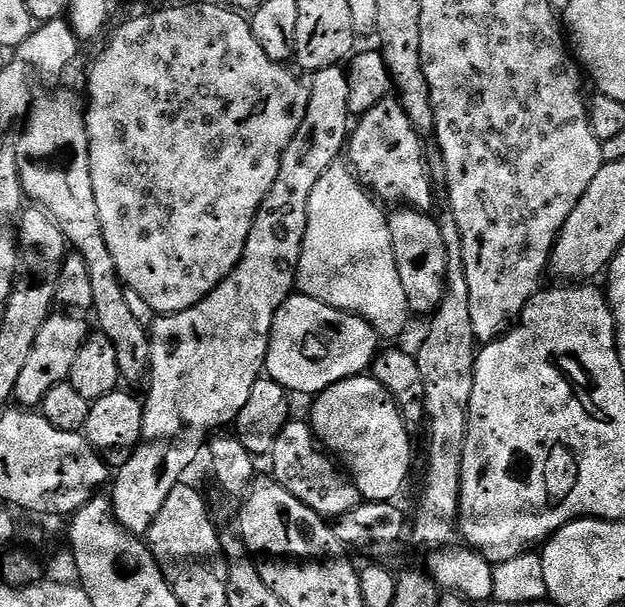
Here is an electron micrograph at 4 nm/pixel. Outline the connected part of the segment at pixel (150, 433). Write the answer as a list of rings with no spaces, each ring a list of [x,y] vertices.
[[[342,65],[330,66],[314,71],[310,78],[305,120],[301,120],[301,128],[297,128],[291,143],[285,148],[277,180],[273,180],[273,188],[269,188],[269,196],[265,196],[253,220],[253,228],[249,232],[249,240],[245,244],[241,260],[235,265],[233,272],[225,276],[223,283],[213,288],[213,292],[209,292],[205,300],[188,310],[156,317],[155,325],[150,327],[151,387],[148,388],[147,398],[145,397],[143,402],[143,435],[133,456],[129,456],[124,466],[118,467],[116,474],[119,475],[116,478],[114,475],[113,485],[110,487],[112,490],[109,490],[115,519],[130,534],[146,535],[157,512],[161,512],[161,507],[165,505],[169,492],[173,492],[173,488],[181,484],[182,478],[179,477],[198,460],[199,454],[201,458],[209,435],[234,423],[241,408],[245,408],[249,400],[249,392],[253,392],[253,384],[257,384],[257,380],[264,373],[273,316],[277,316],[277,308],[285,304],[285,300],[297,286],[299,257],[307,231],[309,196],[317,180],[321,180],[321,176],[325,176],[325,172],[336,165],[338,158],[335,157],[344,153],[349,141],[349,127],[353,122],[353,116],[349,112],[346,69]]]

